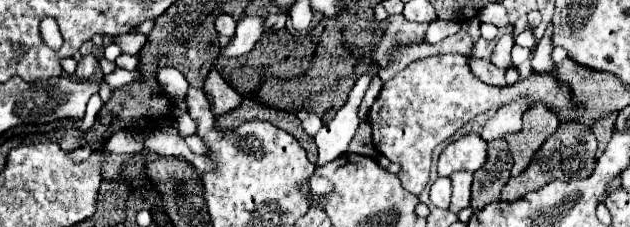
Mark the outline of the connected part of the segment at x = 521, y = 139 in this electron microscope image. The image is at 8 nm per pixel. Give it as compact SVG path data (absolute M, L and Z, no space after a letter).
M541 103L523 114L522 131L504 137L514 157L512 175L518 177L530 165L530 159L536 155L542 143L558 129L558 125L560 123L556 114Z

